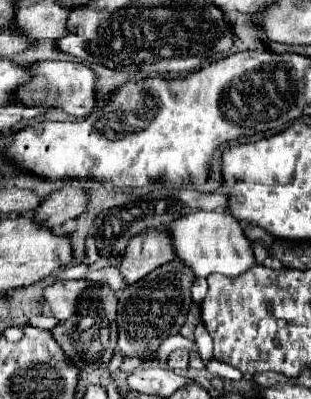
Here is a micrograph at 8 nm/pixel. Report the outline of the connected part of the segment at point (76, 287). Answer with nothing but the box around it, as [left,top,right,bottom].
[44,279,90,321]

